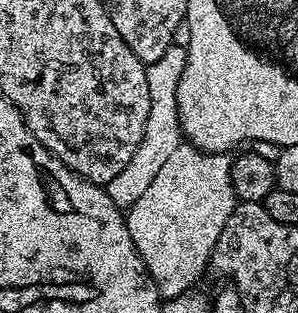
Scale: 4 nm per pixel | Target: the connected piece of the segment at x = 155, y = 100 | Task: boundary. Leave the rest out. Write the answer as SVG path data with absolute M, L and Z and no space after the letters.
M172 45L167 47L167 51L163 51L163 55L159 55L159 59L155 59L155 63L147 66L147 91L151 95L151 111L147 111L147 123L143 131L143 139L139 139L139 147L135 147L135 155L131 155L127 167L123 167L123 171L119 171L119 175L115 175L115 179L111 179L104 185L111 203L115 203L117 208L122 211L130 209L142 197L143 191L147 191L147 186L155 180L155 175L162 169L165 160L171 156L171 151L175 151L175 147L183 144L177 92L179 91L179 79L183 75L183 67L187 67L185 51L186 49L183 47Z

